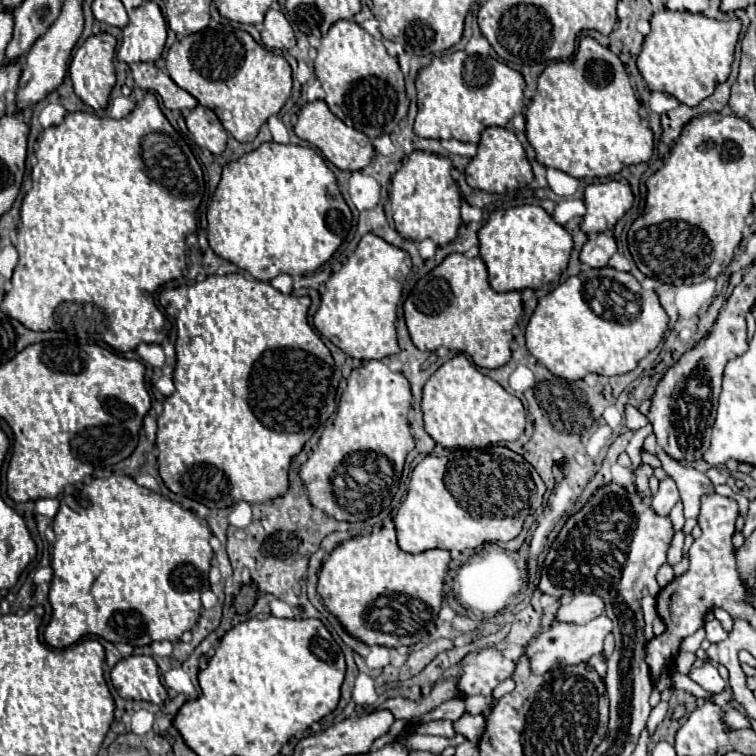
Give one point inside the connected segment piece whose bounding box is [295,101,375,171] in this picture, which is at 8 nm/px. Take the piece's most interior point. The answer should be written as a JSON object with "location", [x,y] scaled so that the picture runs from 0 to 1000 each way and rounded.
{"location":[462,197]}

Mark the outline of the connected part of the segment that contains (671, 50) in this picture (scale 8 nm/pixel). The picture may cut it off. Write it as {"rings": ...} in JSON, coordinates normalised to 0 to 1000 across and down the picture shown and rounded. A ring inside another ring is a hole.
{"rings":[[[877,12],[861,22],[861,44],[851,54],[843,89],[861,120],[880,120],[901,136],[919,142],[935,131],[948,110],[967,97],[970,65],[980,44],[980,25],[948,28],[927,17]]]}

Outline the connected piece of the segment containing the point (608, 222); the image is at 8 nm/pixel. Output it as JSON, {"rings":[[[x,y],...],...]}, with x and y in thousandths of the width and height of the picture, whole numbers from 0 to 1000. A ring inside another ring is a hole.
{"rings":[[[824,239],[787,242],[774,250],[771,266],[776,271],[776,282],[771,287],[769,303],[776,311],[784,311],[811,303],[811,298],[835,276],[837,255],[832,242]]]}

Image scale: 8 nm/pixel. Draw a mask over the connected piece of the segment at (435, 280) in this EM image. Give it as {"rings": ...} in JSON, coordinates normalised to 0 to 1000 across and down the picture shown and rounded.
{"rings":[[[597,335],[581,353],[554,369],[536,396],[533,409],[552,462],[575,464],[591,459],[602,467],[618,467],[639,488],[657,488],[676,475],[676,438],[692,414],[687,385],[652,385],[639,343],[620,343],[610,335]]]}

